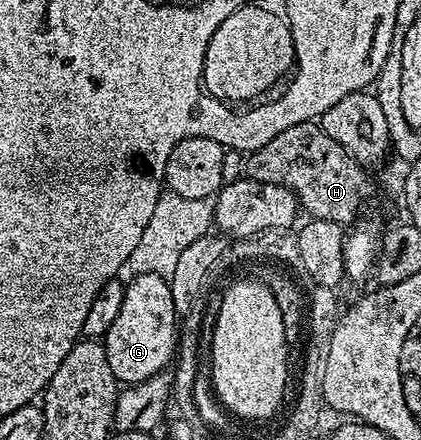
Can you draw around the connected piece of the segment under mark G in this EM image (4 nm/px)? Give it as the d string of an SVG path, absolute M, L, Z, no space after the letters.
M152 273L133 276L126 283L124 302L120 305L120 314L112 321L112 329L104 336L108 365L112 365L112 373L118 378L119 384L133 385L148 381L154 375L161 375L175 362L179 346L179 324L175 321L176 312L169 282L164 277L156 277Z

